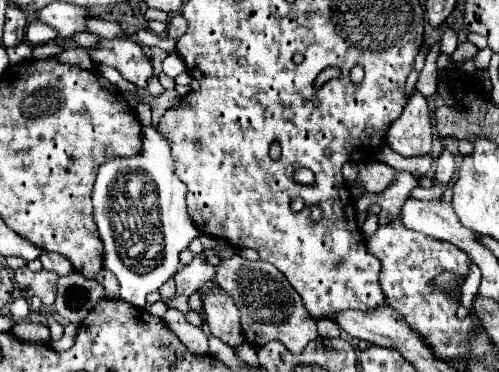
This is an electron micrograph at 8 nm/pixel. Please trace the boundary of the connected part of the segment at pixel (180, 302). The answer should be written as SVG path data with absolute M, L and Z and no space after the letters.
M200 252L200 254L194 254L192 262L182 266L176 274L174 274L174 280L176 280L176 296L168 302L170 308L176 308L180 312L188 312L188 296L196 290L200 290L208 280L214 278L218 266L206 262L206 252Z

